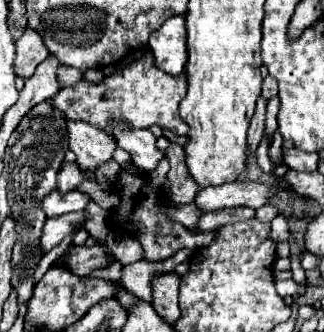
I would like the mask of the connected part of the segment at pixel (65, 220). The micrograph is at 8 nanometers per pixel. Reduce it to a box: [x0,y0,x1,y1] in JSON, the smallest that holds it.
[39,212,83,254]

